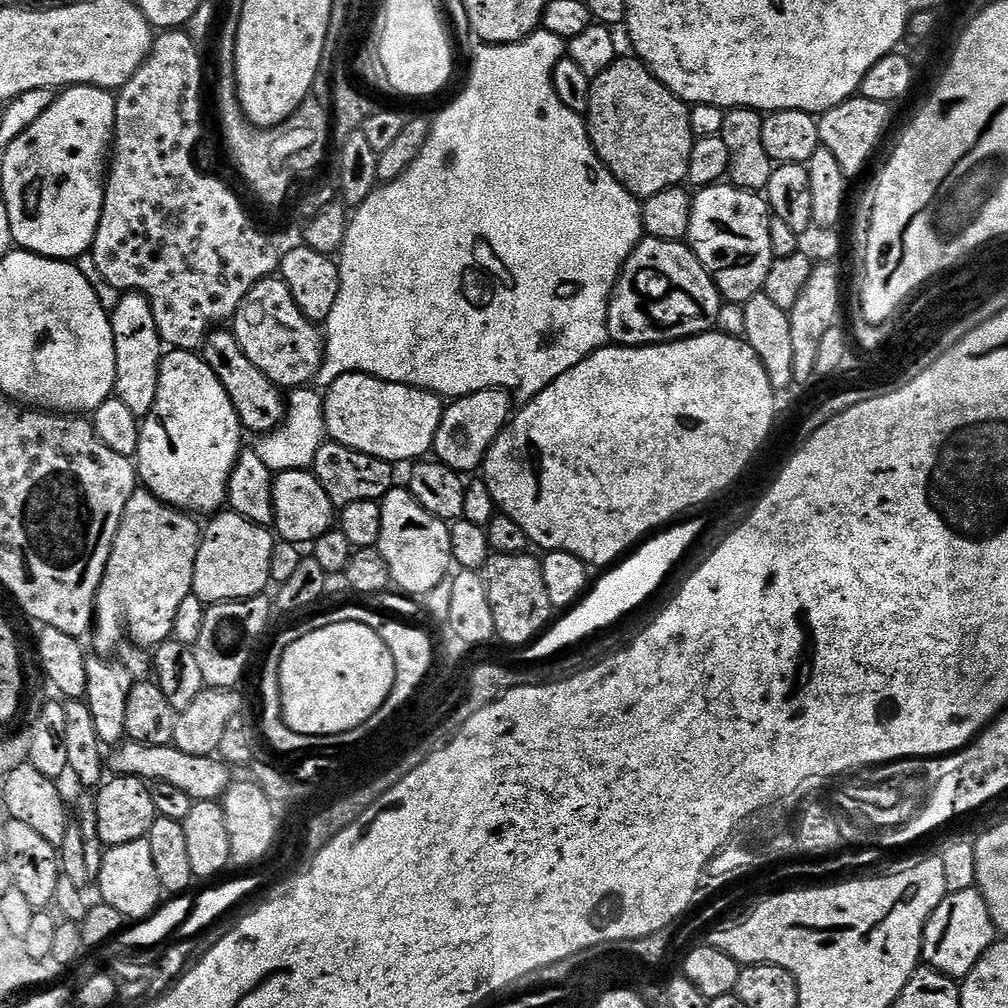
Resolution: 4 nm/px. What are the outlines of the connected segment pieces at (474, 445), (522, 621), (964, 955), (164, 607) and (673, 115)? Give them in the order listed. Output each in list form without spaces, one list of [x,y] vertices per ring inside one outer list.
[[[487,388],[469,396],[457,396],[445,407],[442,422],[432,447],[439,463],[461,474],[472,472],[483,465],[488,451],[500,437],[500,431],[508,427],[508,421],[514,415],[513,397],[503,388]]]
[[[501,552],[489,560],[486,579],[497,637],[508,644],[520,644],[519,646],[533,643],[549,627],[553,619],[552,612],[554,613],[543,563],[539,559],[535,560],[532,554]]]
[[[976,888],[949,892],[943,902],[934,910],[924,927],[924,951],[922,960],[925,965],[953,978],[963,978],[974,970],[974,966],[986,954],[986,950],[997,943],[998,933],[990,910]]]
[[[137,490],[126,502],[126,514],[120,523],[118,534],[114,538],[112,553],[106,566],[106,574],[100,583],[96,595],[94,613],[94,637],[101,653],[112,654],[120,635],[132,627],[132,632],[144,644],[159,646],[172,636],[174,618],[178,615],[178,606],[192,595],[194,582],[194,562],[198,558],[198,546],[202,535],[201,525],[196,525],[191,515],[163,504],[160,499],[147,490]]]
[[[618,58],[602,74],[592,77],[586,123],[600,161],[633,196],[647,198],[687,181],[694,143],[692,114],[689,105],[677,98],[647,64],[631,59]]]

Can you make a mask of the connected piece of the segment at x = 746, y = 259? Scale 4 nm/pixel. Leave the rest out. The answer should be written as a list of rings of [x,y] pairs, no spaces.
[[[731,182],[711,184],[695,193],[692,225],[686,240],[727,303],[744,304],[763,293],[774,259],[770,246],[771,221],[763,195],[737,188]]]

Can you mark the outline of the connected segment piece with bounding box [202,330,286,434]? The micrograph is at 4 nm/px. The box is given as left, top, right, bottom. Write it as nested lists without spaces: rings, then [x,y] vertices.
[[[217,330],[204,341],[202,349],[204,361],[218,374],[218,382],[226,386],[226,394],[230,394],[230,400],[234,402],[234,408],[238,410],[241,424],[249,433],[267,434],[275,431],[285,421],[286,396],[275,382],[266,378],[250,358],[242,350],[242,346],[236,340],[236,333],[232,330]]]

